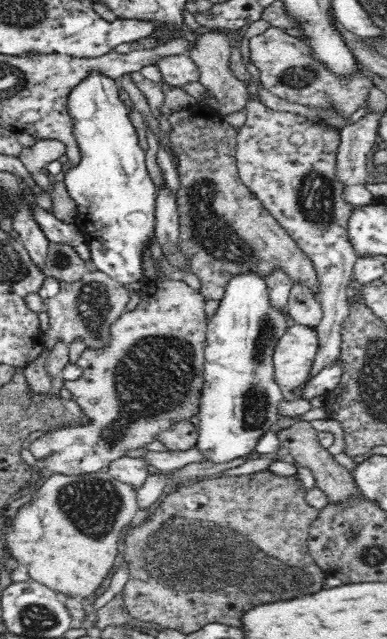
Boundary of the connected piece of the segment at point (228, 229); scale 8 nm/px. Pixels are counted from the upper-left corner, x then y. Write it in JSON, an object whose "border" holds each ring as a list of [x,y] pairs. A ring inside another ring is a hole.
{"border":[[[200,105],[173,111],[168,122],[173,127],[170,134],[173,159],[177,165],[180,183],[176,190],[178,236],[176,247],[182,255],[185,270],[195,274],[201,284],[201,295],[206,300],[221,299],[227,281],[237,273],[261,273],[267,277],[273,268],[283,268],[294,283],[303,283],[317,294],[317,276],[309,256],[297,245],[297,242],[279,224],[279,221],[262,205],[258,197],[242,183],[237,166],[237,147],[240,127],[234,127],[225,121],[219,111],[211,106]]]}

